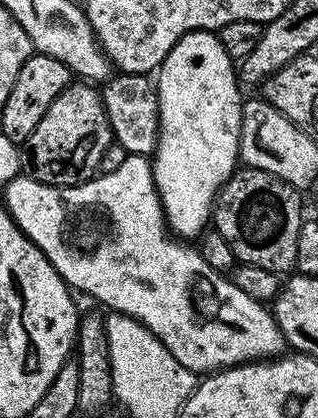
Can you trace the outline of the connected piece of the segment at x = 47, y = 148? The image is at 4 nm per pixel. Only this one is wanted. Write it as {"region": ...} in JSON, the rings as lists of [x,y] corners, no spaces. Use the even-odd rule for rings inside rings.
{"region":[[[88,82],[69,84],[66,90],[62,90],[62,94],[58,94],[58,98],[54,98],[50,110],[46,110],[42,122],[38,122],[38,127],[34,129],[34,134],[30,134],[30,138],[26,141],[26,164],[27,167],[28,164],[32,167],[30,175],[33,180],[55,188],[69,188],[75,184],[85,184],[87,180],[97,175],[102,162],[102,154],[106,154],[106,150],[114,141],[104,97],[97,89],[95,92],[92,88],[95,87]]]}

